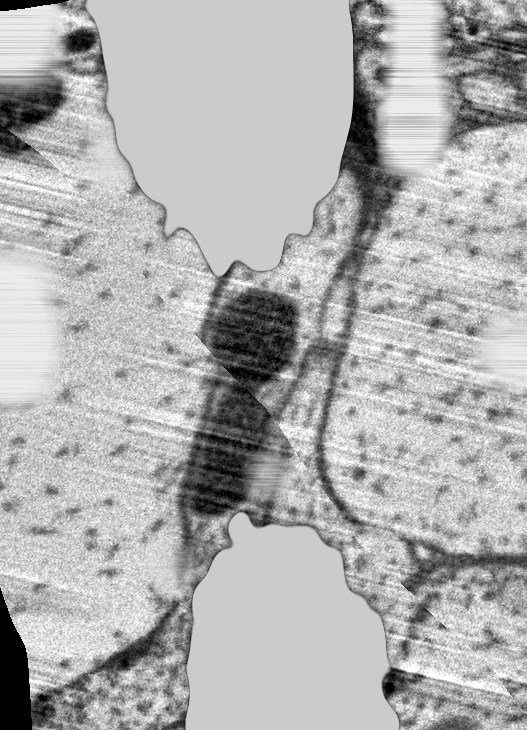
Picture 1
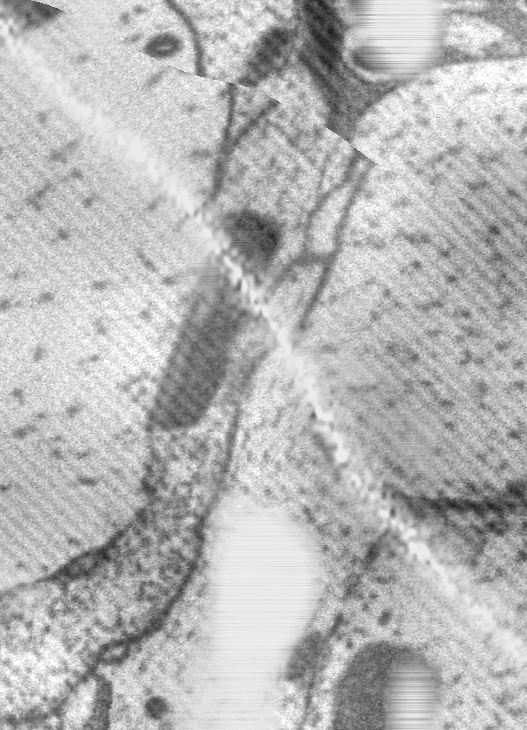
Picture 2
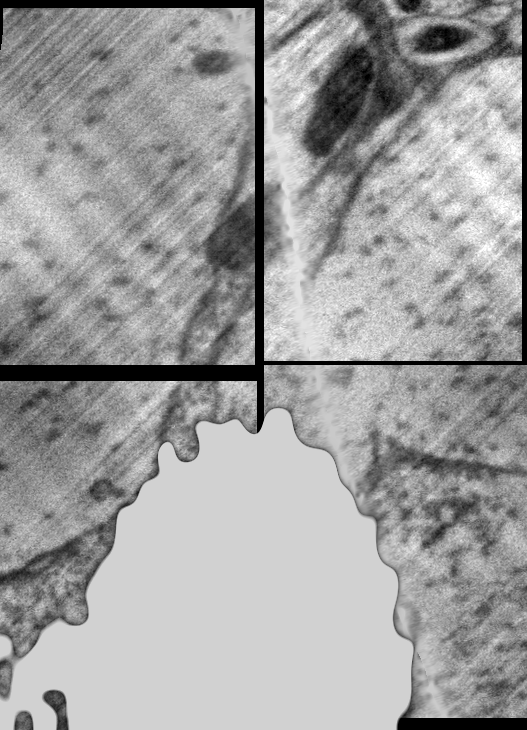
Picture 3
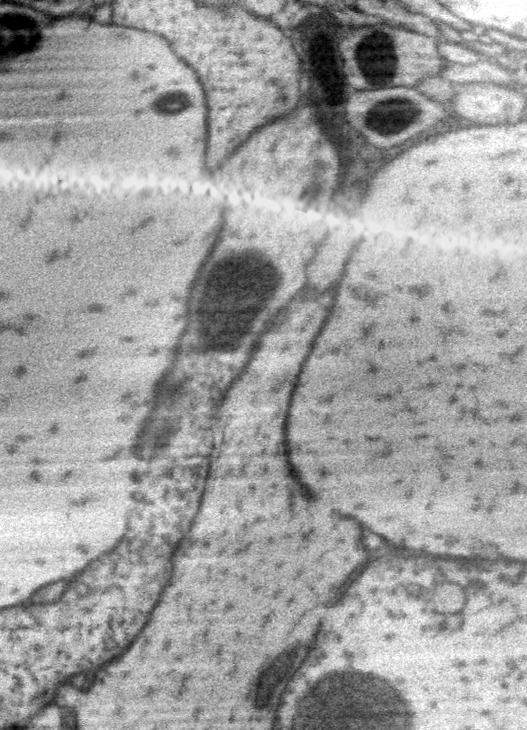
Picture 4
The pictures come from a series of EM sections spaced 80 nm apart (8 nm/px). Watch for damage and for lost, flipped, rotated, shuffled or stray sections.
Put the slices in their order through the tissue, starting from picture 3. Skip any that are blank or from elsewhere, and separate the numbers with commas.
3, 4, 2, 1

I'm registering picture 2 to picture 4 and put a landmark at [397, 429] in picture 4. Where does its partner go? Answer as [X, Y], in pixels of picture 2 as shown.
[410, 376]

